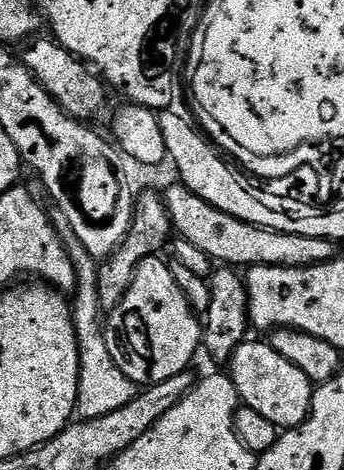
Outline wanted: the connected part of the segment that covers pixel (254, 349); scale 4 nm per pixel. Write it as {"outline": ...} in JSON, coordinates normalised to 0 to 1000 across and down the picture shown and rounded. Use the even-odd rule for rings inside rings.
{"outline":[[[779,726],[701,730],[695,743],[683,743],[660,789],[689,830],[692,851],[709,864],[741,870],[741,879],[776,887],[776,896],[805,911],[866,909],[898,889],[916,817],[898,809],[892,794],[881,794],[881,785],[858,785],[834,760],[811,760]]]}

